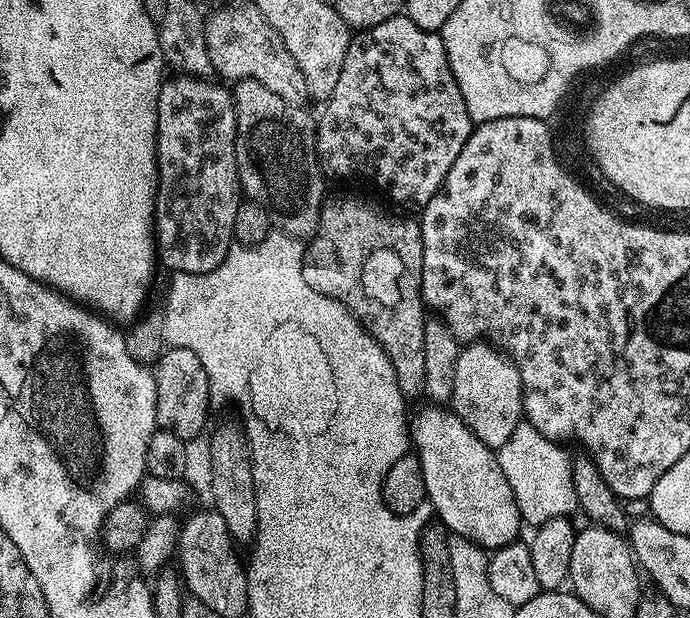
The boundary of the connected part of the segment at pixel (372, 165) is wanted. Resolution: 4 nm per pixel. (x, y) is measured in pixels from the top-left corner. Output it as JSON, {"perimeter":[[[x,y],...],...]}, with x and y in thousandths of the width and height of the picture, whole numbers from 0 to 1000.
{"perimeter":[[[588,23],[559,29],[549,42],[517,50],[504,66],[501,97],[496,100],[496,120],[490,120],[490,134],[484,139],[484,152],[468,170],[470,183],[461,188],[458,204],[458,257],[465,273],[477,286],[494,285],[499,291],[529,291],[533,298],[546,298],[574,330],[603,330],[612,333],[629,320],[629,314],[641,301],[646,282],[652,282],[652,269],[658,269],[658,256],[675,236],[675,223],[684,215],[687,197],[675,178],[675,165],[670,159],[670,146],[658,133],[658,120],[652,113],[652,100],[646,94],[646,74],[636,52],[619,52],[606,42]]]}

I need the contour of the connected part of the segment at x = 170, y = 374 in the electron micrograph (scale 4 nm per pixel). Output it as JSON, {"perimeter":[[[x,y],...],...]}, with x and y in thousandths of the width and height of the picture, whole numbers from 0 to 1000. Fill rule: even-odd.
{"perimeter":[[[239,561],[232,581],[223,589],[226,604],[226,629],[229,631],[229,657],[226,659],[226,689],[233,699],[245,699],[268,715],[278,710],[301,686],[301,659],[310,654],[310,644],[304,638],[304,612],[299,612],[299,597],[293,584],[277,566]]]}

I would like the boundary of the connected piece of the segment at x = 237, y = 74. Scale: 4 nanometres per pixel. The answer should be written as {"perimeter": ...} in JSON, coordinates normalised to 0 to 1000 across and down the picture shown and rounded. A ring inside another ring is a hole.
{"perimeter":[[[370,5],[336,6],[332,13],[300,21],[296,61],[299,81],[304,87],[307,115],[314,125],[326,123],[319,126],[332,129],[330,133],[345,129],[380,133],[386,146],[397,146],[397,152],[403,152],[403,159],[414,159],[414,165],[430,172],[442,167],[438,113],[432,113],[432,100],[420,94],[420,81],[414,81],[414,68],[409,68],[403,49],[397,49],[397,42],[386,36],[386,29],[371,13]]]}

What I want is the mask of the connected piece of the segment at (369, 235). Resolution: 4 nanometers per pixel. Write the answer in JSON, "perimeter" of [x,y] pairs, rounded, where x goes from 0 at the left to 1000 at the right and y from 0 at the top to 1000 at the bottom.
{"perimeter":[[[499,317],[494,324],[477,322],[465,335],[457,379],[441,403],[438,443],[461,476],[484,482],[510,503],[533,539],[557,563],[557,571],[574,600],[577,625],[588,644],[609,641],[617,618],[617,560],[614,521],[617,494],[609,472],[612,463],[612,372],[601,348],[578,350],[561,343],[533,324],[514,324]]]}

